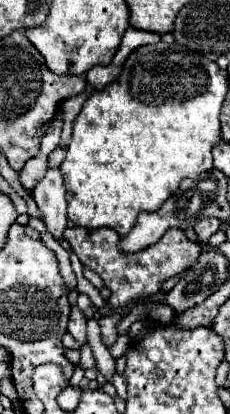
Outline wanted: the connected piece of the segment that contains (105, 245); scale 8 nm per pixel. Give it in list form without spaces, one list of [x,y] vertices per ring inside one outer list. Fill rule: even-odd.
[[[68,226],[64,230],[64,240],[70,244],[72,252],[80,258],[80,262],[88,268],[92,268],[102,280],[104,280],[104,286],[110,288],[110,298],[106,302],[106,306],[112,310],[108,316],[100,318],[100,328],[102,328],[102,342],[110,348],[116,338],[118,338],[118,324],[120,320],[124,318],[120,308],[138,300],[138,298],[146,298],[146,296],[154,296],[160,292],[162,284],[180,274],[182,270],[190,268],[200,252],[202,252],[202,246],[198,246],[196,242],[188,240],[184,236],[182,230],[178,228],[172,228],[168,230],[156,244],[140,250],[140,252],[134,252],[134,254],[126,254],[120,250],[120,236],[118,232],[112,232],[110,228],[100,228],[100,230],[94,230],[94,228],[80,228],[80,226]]]

